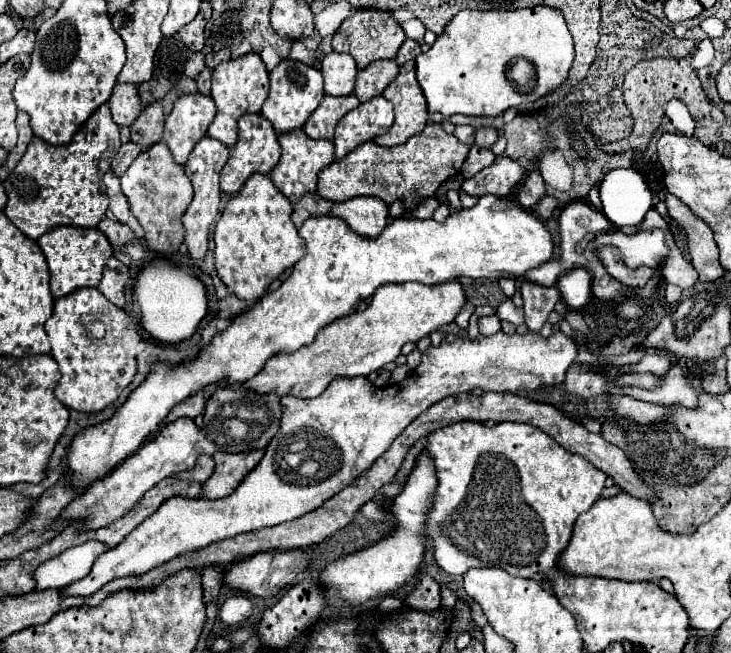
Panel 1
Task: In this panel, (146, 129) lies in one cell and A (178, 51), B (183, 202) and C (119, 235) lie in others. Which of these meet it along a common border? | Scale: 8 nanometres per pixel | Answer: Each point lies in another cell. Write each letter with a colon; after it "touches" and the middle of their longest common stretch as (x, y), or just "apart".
A: touches (152, 102)
B: touches (151, 146)
C: apart

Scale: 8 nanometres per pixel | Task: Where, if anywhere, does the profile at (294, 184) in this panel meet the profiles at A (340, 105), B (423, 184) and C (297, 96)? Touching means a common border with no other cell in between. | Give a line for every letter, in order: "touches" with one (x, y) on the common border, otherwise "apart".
A: touches (314, 138)
B: touches (320, 171)
C: touches (290, 130)

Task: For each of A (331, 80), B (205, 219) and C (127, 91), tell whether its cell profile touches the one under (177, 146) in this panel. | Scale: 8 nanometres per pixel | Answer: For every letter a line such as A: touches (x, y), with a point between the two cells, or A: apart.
A: apart
B: touches (192, 149)
C: apart

